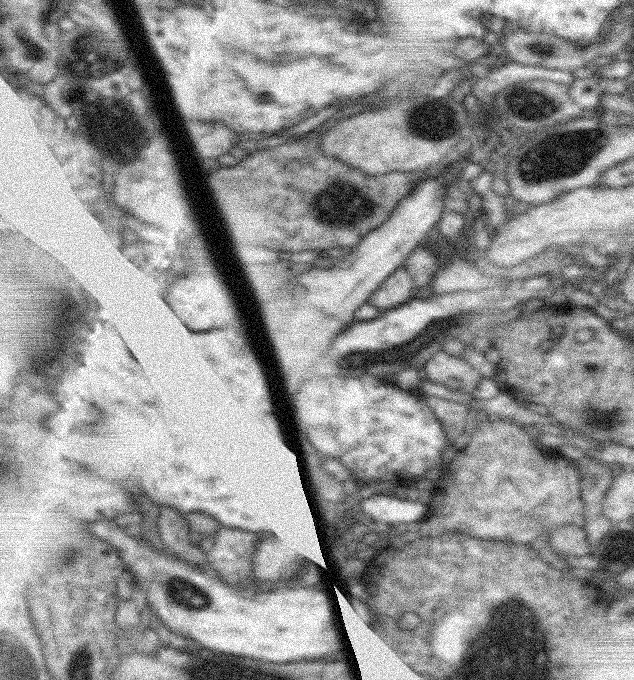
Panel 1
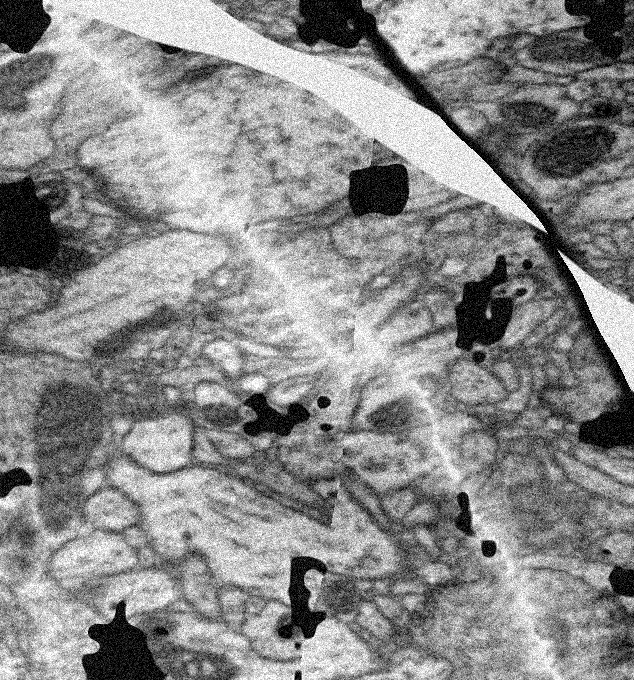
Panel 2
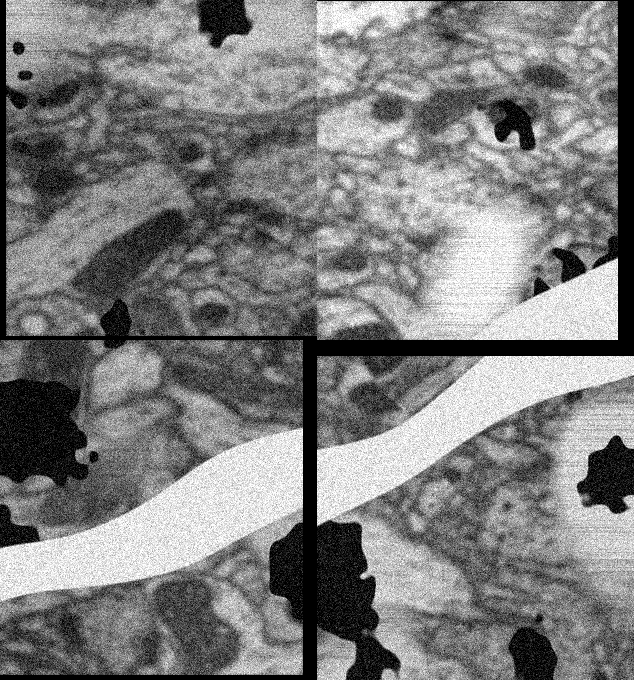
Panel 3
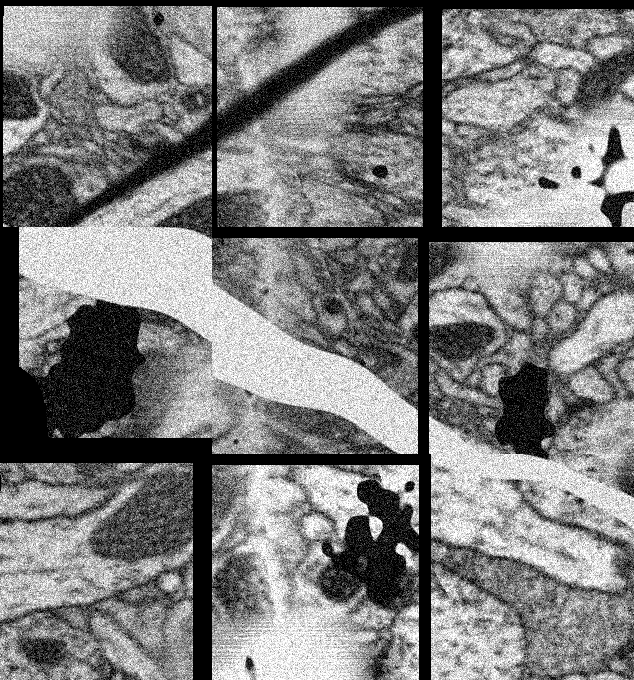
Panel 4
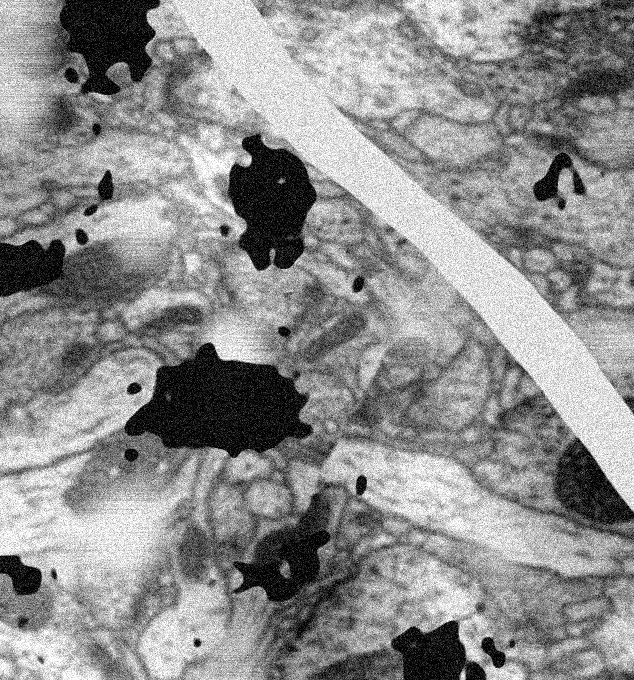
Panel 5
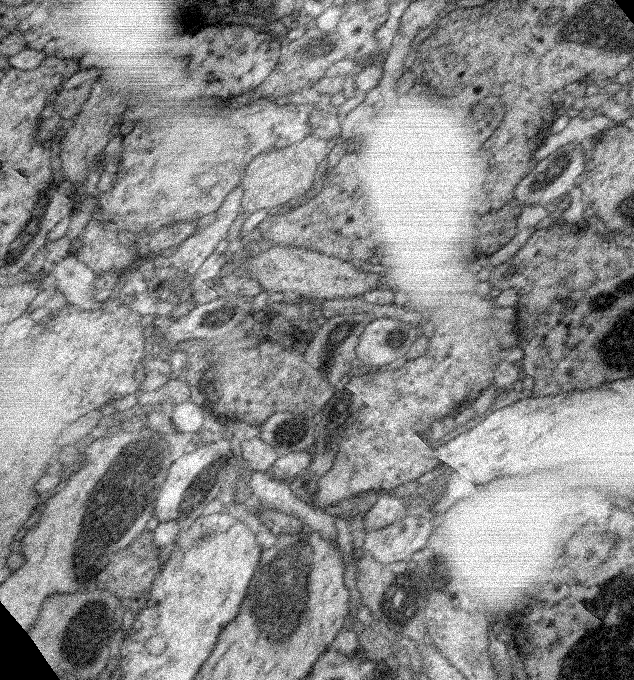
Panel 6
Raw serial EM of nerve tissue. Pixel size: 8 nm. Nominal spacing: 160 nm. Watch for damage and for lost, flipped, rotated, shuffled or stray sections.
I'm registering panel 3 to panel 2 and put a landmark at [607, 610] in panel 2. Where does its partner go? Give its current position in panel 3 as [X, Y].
[608, 615]

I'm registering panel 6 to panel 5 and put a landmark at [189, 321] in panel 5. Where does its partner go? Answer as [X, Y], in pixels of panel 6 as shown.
[231, 458]

